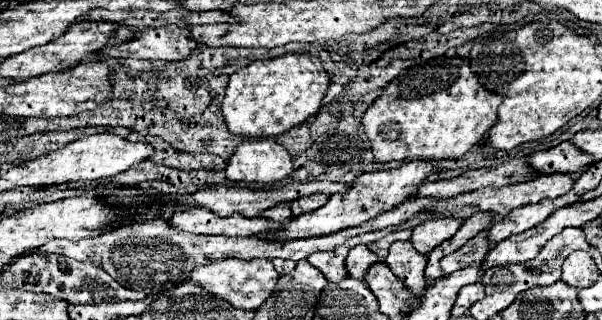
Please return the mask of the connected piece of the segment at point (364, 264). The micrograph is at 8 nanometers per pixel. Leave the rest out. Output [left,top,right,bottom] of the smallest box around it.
[345,244,377,280]

